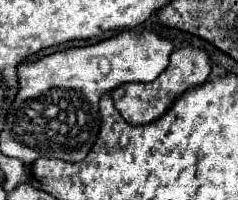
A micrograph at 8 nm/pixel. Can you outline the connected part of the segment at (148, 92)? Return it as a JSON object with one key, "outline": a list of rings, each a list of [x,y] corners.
{"outline":[[[192,47],[178,49],[170,55],[170,65],[166,67],[166,71],[158,79],[154,79],[150,83],[120,85],[118,89],[112,91],[112,101],[126,123],[130,123],[130,125],[152,123],[152,121],[160,119],[184,91],[202,85],[208,79],[208,75],[210,75],[210,59],[208,59],[206,51],[192,49]]]}

